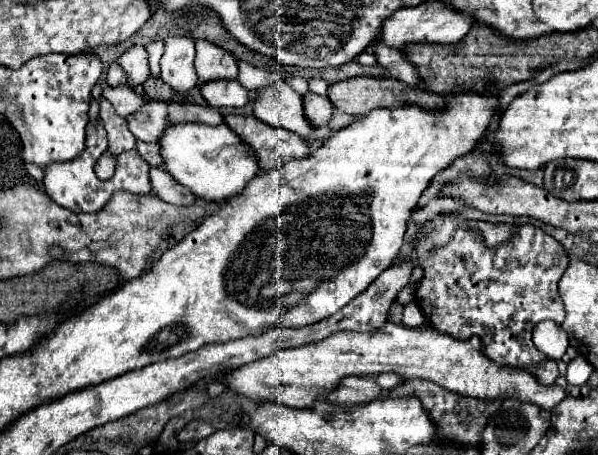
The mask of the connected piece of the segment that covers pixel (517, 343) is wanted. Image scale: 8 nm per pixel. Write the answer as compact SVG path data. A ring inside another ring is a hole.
M437 214L427 220L413 238L415 242L415 260L423 268L423 278L417 286L417 304L425 312L425 318L433 324L433 328L447 332L455 338L471 338L481 336L485 340L485 348L489 358L507 366L535 366L545 360L545 354L533 344L531 332L533 326L541 320L561 322L565 318L563 302L557 292L557 282L567 270L569 256L561 242L553 236L545 234L541 228L531 224L521 224L521 230L513 232L511 238L497 246L487 246L481 232L463 222L461 216L455 214ZM555 256L563 256L563 262L557 266Z

